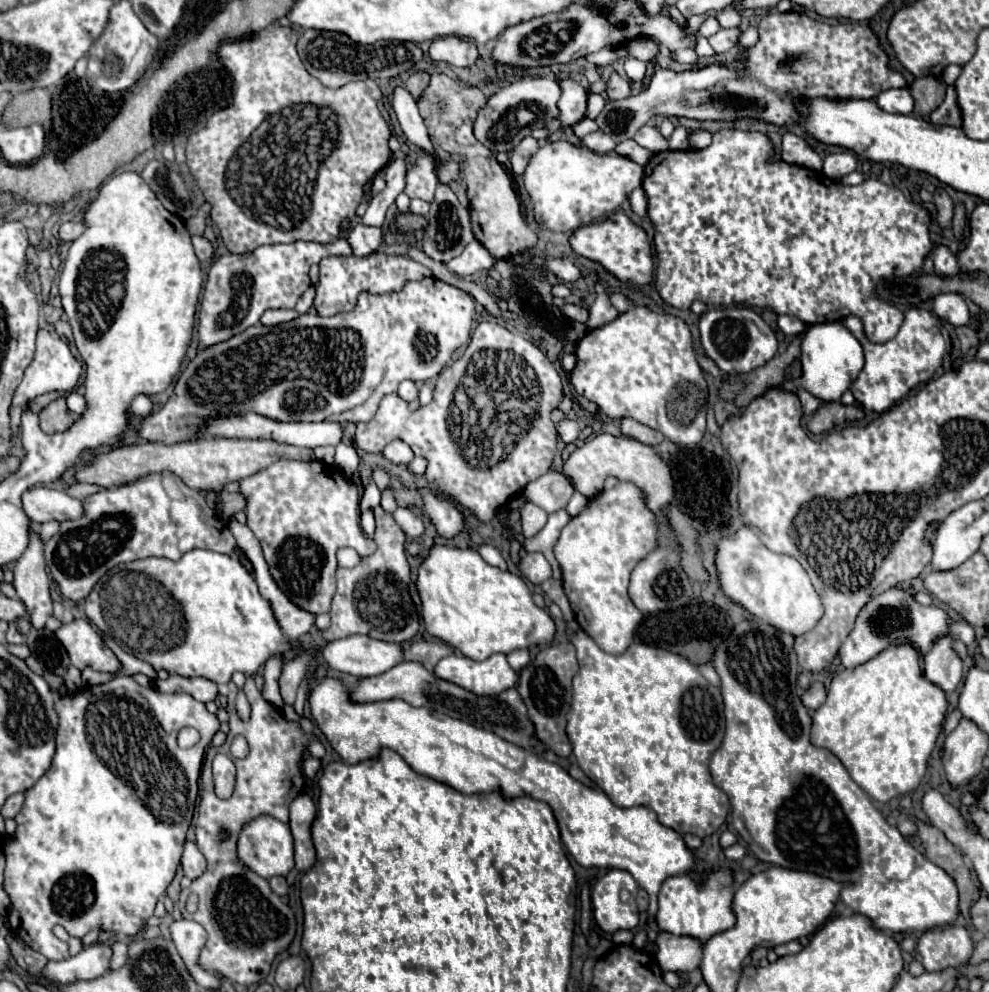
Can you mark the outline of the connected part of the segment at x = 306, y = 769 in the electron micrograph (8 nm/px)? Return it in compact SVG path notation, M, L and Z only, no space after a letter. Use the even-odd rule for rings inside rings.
M308 757L302 761L302 769L307 778L314 778L321 768L322 763L320 759Z

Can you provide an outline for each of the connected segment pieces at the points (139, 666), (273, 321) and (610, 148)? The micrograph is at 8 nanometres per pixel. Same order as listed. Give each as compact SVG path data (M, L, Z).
M100 632L100 636L110 644L110 648L114 650L114 654L116 654L116 658L120 660L120 664L122 664L122 670L118 672L118 674L126 674L126 676L134 676L134 674L138 674L138 672L142 672L142 674L146 674L148 678L156 678L156 670L150 666L150 664L146 664L144 660L138 660L136 656L128 656L112 638L108 638L108 634L102 634Z
M292 308L292 310L266 310L260 318L260 322L264 326L276 326L276 324L282 324L282 322L290 322L294 318L298 318L300 314Z
M592 132L592 134L584 136L580 142L598 154L610 154L610 152L614 152L614 146L616 146L614 140L610 136L606 136L604 132Z

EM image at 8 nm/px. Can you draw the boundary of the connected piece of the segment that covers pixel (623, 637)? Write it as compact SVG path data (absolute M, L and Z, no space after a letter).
M620 482L588 502L584 512L572 518L554 546L562 568L564 592L580 628L610 654L622 654L642 620L628 596L628 580L634 566L656 548L656 518L646 508L642 492L634 484Z

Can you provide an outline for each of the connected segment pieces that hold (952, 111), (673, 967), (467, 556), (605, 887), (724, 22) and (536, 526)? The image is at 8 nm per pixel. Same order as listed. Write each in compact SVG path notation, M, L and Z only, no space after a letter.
M954 86L946 88L946 98L944 102L930 114L930 122L932 124L942 124L942 126L960 126L962 124L962 116L956 104L956 92Z
M660 932L654 944L658 946L656 960L662 966L662 970L690 972L700 966L702 946L694 938L672 936L668 932Z
M436 544L420 564L418 594L422 596L422 614L428 634L452 644L456 650L460 650L464 656L472 660L486 660L496 652L508 654L512 650L548 644L554 640L556 634L554 618L534 604L532 592L526 586L526 582L512 572L502 572L500 568L486 564L482 556L470 548L460 550Z
M608 870L596 882L592 892L596 924L608 934L618 930L634 930L638 926L637 892L638 884L630 872Z
M726 8L716 14L716 20L720 22L722 28L736 28L740 24L740 14L738 8Z
M526 502L520 508L520 512L522 512L522 534L526 538L538 534L544 528L546 520L548 520L548 514L542 508L538 508L536 504L532 504L532 502Z

